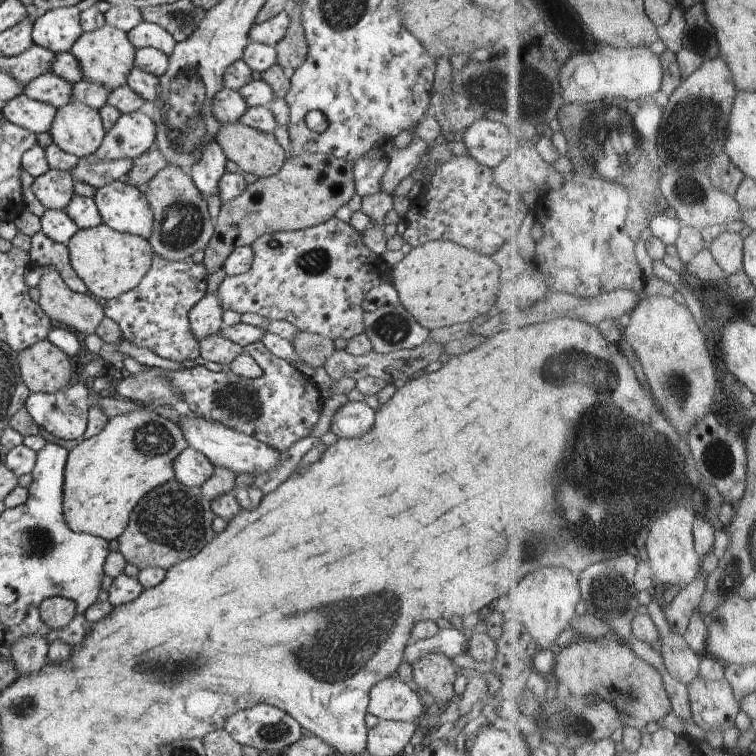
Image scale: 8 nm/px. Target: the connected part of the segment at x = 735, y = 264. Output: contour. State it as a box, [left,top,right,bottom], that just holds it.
[711,227,746,274]

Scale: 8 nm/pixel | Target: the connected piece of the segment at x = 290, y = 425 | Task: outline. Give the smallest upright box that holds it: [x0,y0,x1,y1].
[164,340,323,452]

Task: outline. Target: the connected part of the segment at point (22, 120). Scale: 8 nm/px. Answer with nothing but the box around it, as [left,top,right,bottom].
[1,93,58,135]

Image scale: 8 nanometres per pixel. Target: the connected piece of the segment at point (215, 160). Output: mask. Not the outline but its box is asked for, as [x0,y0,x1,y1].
[188,142,227,199]

